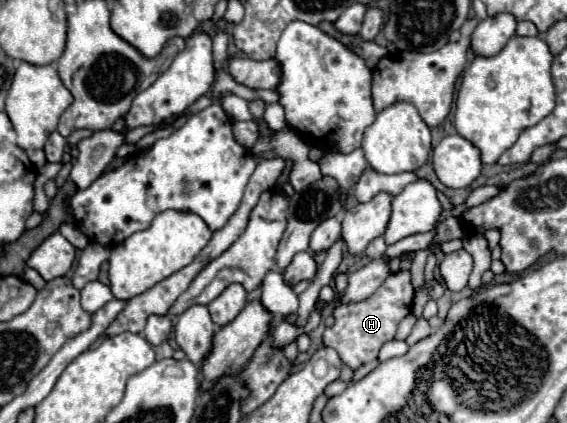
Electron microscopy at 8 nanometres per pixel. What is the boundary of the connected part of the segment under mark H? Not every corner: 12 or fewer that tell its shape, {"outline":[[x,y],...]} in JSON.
{"outline":[[410,273],[360,303],[334,305],[324,345],[356,369],[410,313]]}

